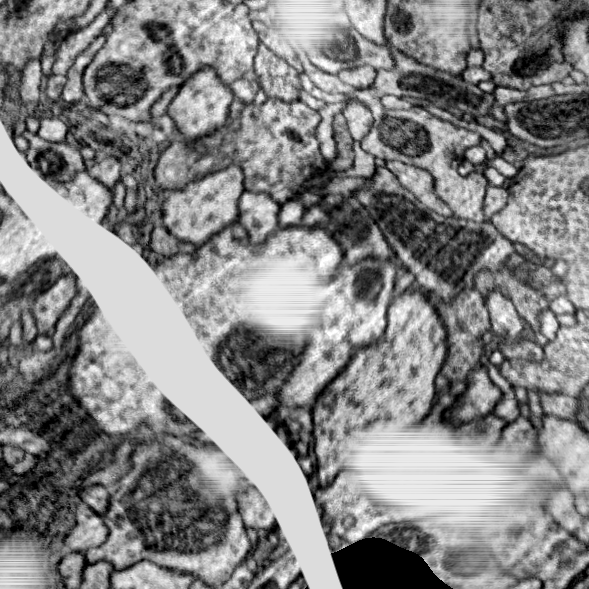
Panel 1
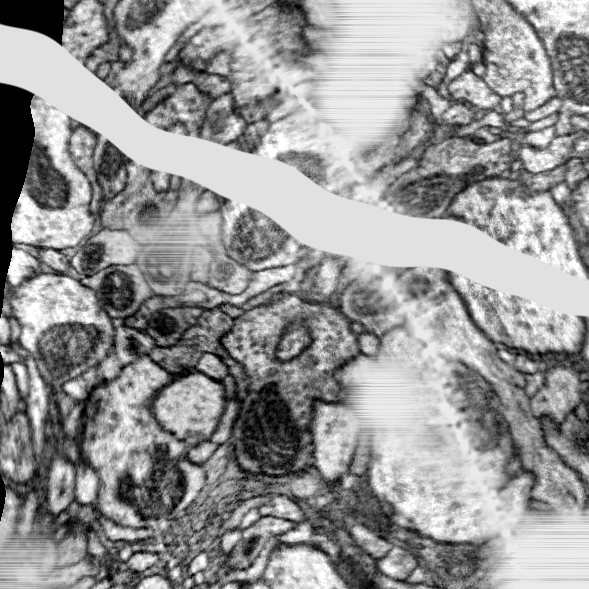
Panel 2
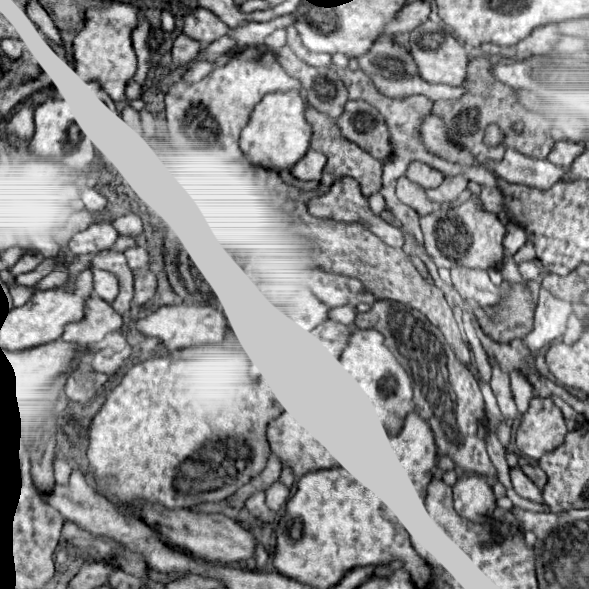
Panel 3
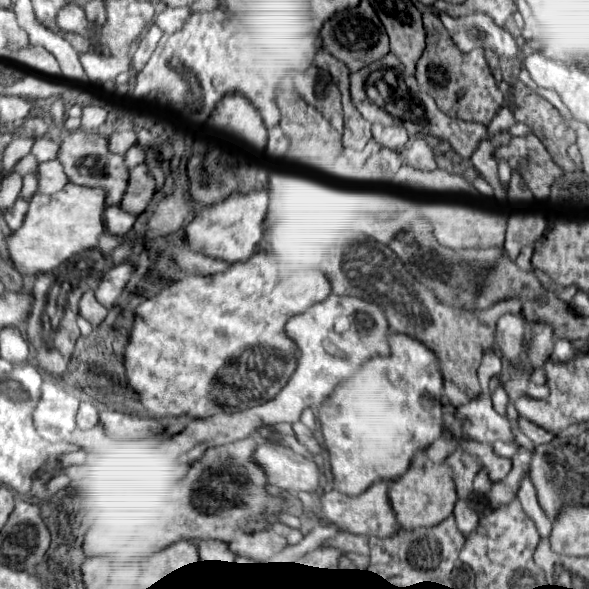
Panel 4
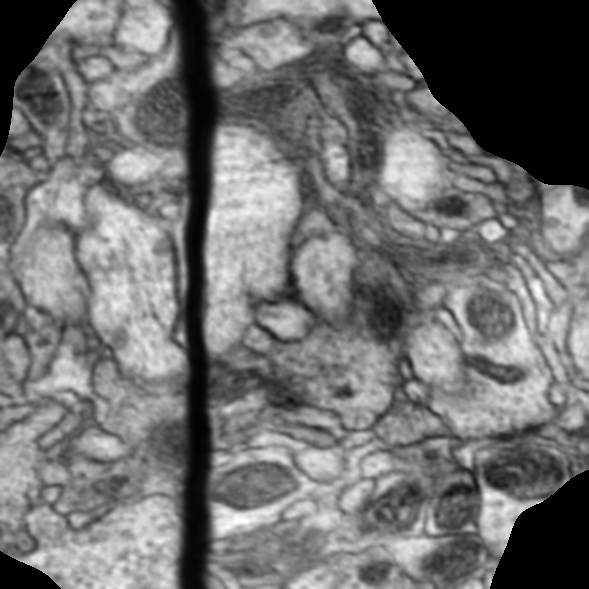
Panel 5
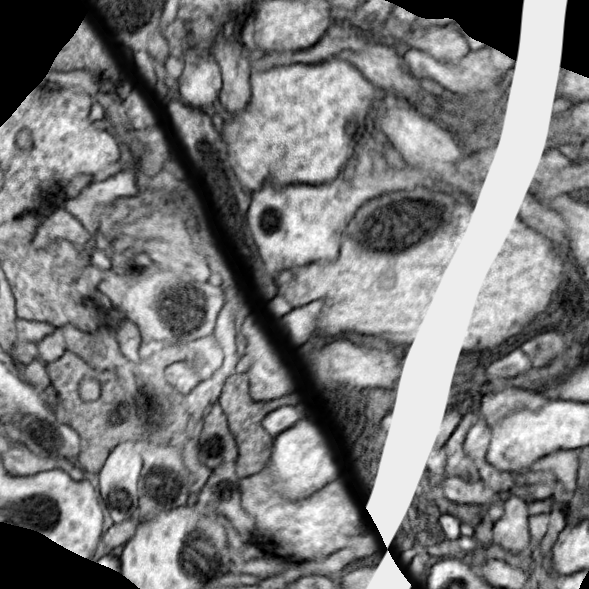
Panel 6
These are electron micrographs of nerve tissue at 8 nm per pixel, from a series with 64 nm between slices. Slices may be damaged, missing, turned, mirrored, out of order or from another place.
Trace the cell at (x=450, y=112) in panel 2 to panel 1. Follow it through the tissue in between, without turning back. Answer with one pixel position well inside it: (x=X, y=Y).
(x=506, y=321)

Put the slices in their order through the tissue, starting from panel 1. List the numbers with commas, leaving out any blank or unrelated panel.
1, 5, 4, 2, 6, 3

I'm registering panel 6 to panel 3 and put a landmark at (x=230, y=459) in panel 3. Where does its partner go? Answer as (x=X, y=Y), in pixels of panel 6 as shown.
(x=391, y=226)

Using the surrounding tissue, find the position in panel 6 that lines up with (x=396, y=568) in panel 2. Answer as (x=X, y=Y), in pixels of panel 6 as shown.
(x=543, y=352)

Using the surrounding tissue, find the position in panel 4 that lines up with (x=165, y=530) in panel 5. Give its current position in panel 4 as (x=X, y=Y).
(x=561, y=230)

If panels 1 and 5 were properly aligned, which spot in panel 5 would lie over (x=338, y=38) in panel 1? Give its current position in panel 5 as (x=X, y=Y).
(x=403, y=508)

